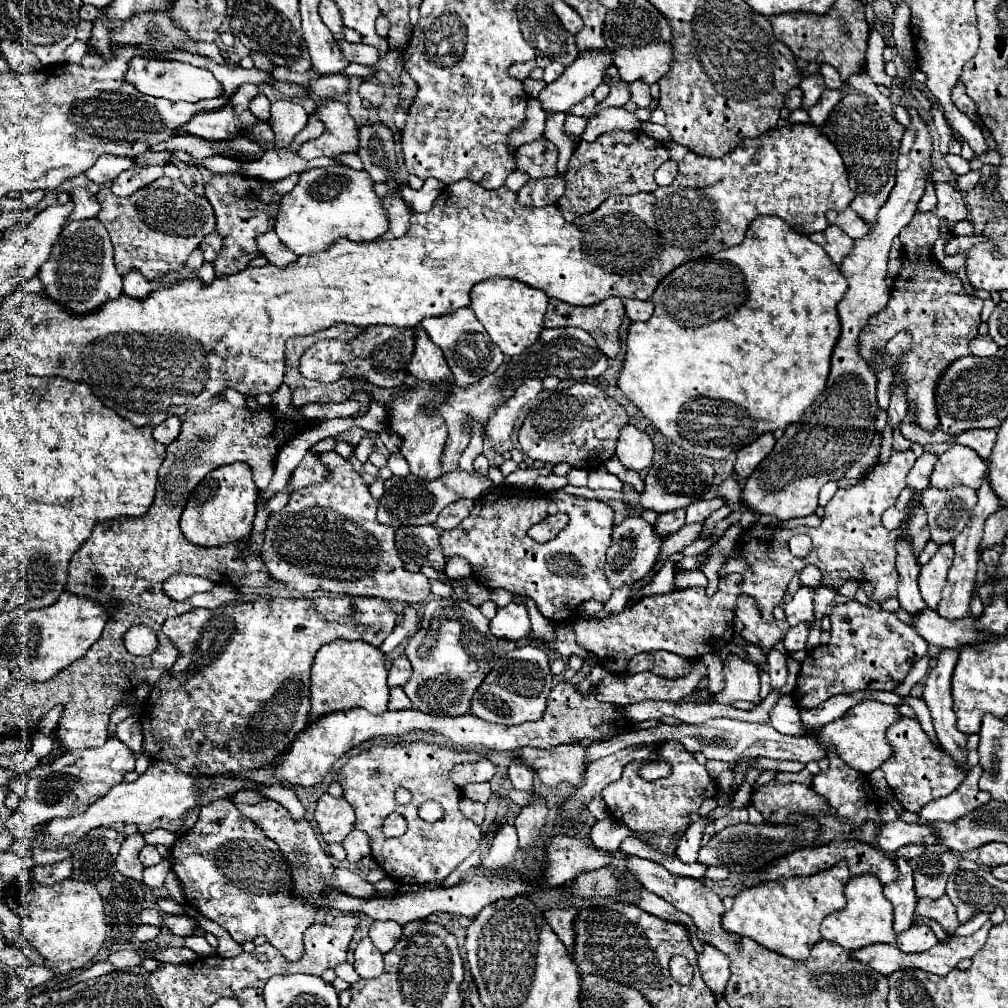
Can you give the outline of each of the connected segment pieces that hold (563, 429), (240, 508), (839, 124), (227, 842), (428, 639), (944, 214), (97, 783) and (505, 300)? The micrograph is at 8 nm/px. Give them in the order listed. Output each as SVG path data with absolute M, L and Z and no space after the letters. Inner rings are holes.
M575 383L569 389L555 391L539 407L529 411L519 429L521 451L545 463L569 463L571 467L593 471L601 467L615 453L619 429L629 421L625 409L599 387L589 383Z
M231 463L211 471L191 493L187 507L181 515L183 535L197 545L217 547L223 543L235 543L251 533L257 511L259 489L253 483L251 467L243 463Z
M849 93L831 111L831 117L827 117L823 133L831 139L833 145L837 145L837 151L841 153L847 167L849 187L855 191L851 209L873 229L877 223L877 211L883 207L895 185L895 161L905 127L881 111L867 97Z
M219 799L211 805L203 805L197 823L187 833L179 835L175 845L171 847L171 869L177 873L183 893L189 905L193 905L201 915L219 923L223 929L231 933L237 943L253 941L259 935L265 935L267 941L277 947L287 959L297 961L303 955L303 933L315 919L315 909L303 905L301 901L291 901L291 877L287 873L287 865L277 845L271 843L263 831L243 817L237 807Z
M431 599L425 603L421 629L407 641L405 655L413 665L413 675L403 687L413 707L433 715L465 715L475 689L483 683L483 677L493 669L499 659L499 639L489 631L489 619L471 603L457 603L451 599Z
M935 183L935 193L939 199L937 207L927 213L915 213L911 223L901 229L899 239L905 249L903 269L895 277L895 285L891 289L887 307L881 313L877 313L867 325L867 329L863 329L859 335L861 357L865 357L871 365L873 363L871 355L875 347L883 349L885 343L891 339L891 335L903 329L911 329L913 345L911 345L911 351L903 355L899 369L905 377L909 405L915 403L917 407L917 423L929 431L937 427L935 397L933 397L935 381L939 379L939 373L943 373L943 369L949 365L949 361L967 357L971 353L969 341L977 337L977 327L981 323L979 315L983 307L983 301L973 295L967 295L963 283L955 275L945 273L937 263L935 255L931 253L931 247L939 237L941 219L949 219L949 225L953 225L955 221L967 219L967 207L961 191L957 191L949 183ZM907 273L913 273L913 275L909 275L907 279Z
M109 737L99 749L83 749L83 751L73 749L65 751L59 757L53 757L51 763L39 763L23 779L25 795L21 797L17 811L7 819L7 829L17 837L13 851L21 857L27 857L27 853L35 849L45 849L43 845L31 843L37 825L53 817L71 817L75 813L83 813L87 805L95 803L113 785L121 783L123 775L133 769L135 769L135 755L117 737Z
M491 277L491 279L477 283L471 289L469 307L473 309L477 319L483 323L491 341L505 355L513 357L513 355L521 355L539 337L539 333L543 329L543 315L547 309L547 301L549 301L549 297L543 291L533 289L517 279Z

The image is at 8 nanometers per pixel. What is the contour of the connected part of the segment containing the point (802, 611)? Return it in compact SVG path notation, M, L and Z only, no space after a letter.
M801 587L789 603L785 603L785 617L787 623L793 627L801 621L813 623L813 597L817 587Z

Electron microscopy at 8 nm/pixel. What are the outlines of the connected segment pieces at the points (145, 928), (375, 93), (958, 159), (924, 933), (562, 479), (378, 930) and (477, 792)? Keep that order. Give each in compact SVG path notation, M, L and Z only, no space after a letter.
M139 925L137 931L135 931L135 937L141 939L143 943L149 943L149 941L155 941L155 939L157 939L159 931L161 931L161 929L155 927L155 925Z
M365 81L365 83L361 83L361 87L359 87L359 95L361 95L361 99L371 101L371 105L375 105L375 107L381 107L383 101L385 101L385 89L383 89L381 85L373 83L373 81Z
M947 153L947 155L945 155L945 161L947 161L949 169L953 169L953 171L955 171L955 175L963 175L963 173L967 173L967 171L969 171L969 161L967 161L967 159L963 159L961 155Z
M911 925L907 931L903 931L899 937L897 937L897 947L901 951L907 951L907 953L917 953L917 951L927 951L931 949L937 941L935 933L927 927L927 925Z
M548 475L548 476L540 476L536 483L535 483L535 489L537 491L554 491L558 489L562 489L568 485L567 478L565 476L557 476L557 475Z
M373 921L373 925L369 927L369 937L381 953L387 953L399 941L401 925L395 921Z
M469 783L463 789L463 795L469 797L469 799L473 799L473 801L487 803L489 797L491 797L491 787L489 787L489 783Z

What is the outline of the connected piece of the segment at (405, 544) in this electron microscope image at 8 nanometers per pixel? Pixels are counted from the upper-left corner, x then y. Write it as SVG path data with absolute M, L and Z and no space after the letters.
M423 525L423 527L399 527L395 531L395 543L397 543L397 553L399 553L399 559L403 563L415 563L415 565L429 565L433 567L437 573L439 573L439 579L449 583L453 579L449 579L445 575L445 561L443 561L443 551L441 551L441 543L439 543L439 533L433 525Z

